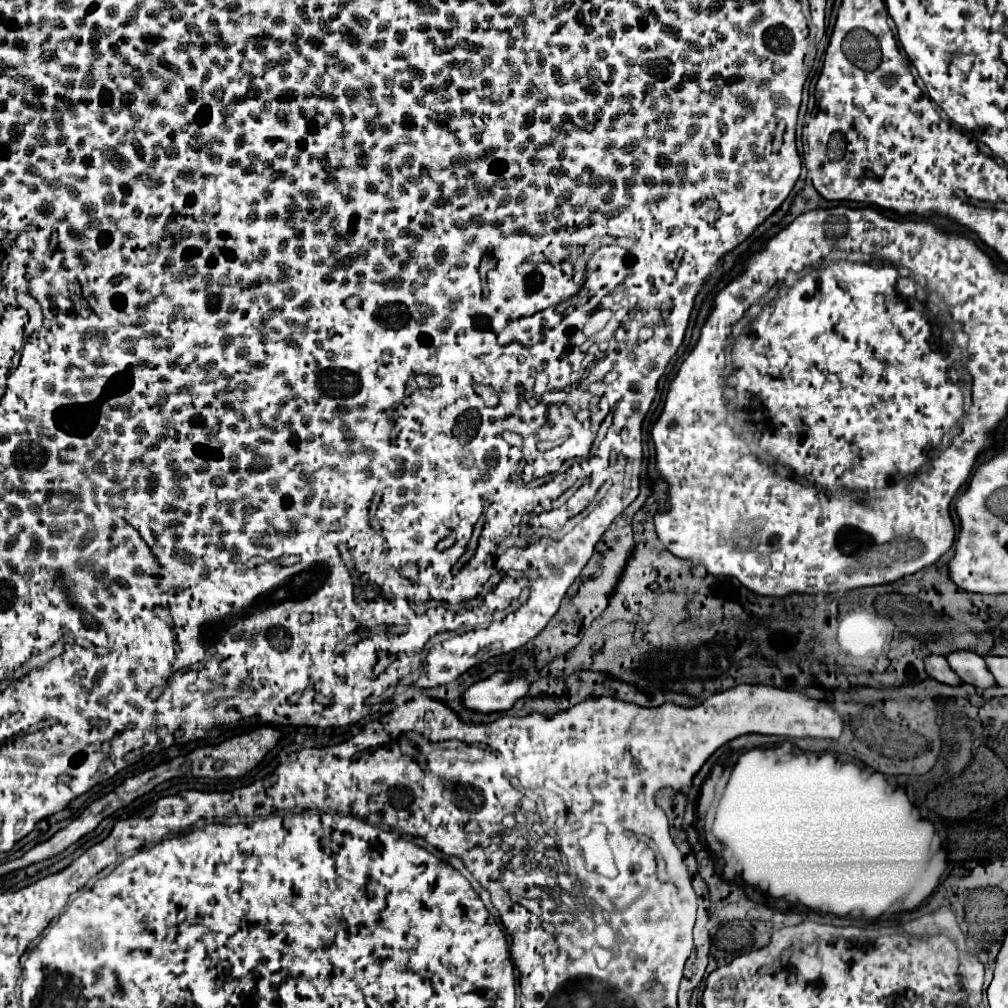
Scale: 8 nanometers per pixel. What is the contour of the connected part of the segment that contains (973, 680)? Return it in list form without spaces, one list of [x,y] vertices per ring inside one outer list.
[[[955,651],[955,653],[947,655],[947,661],[949,661],[951,669],[969,685],[975,685],[981,689],[989,689],[989,687],[997,685],[995,677],[991,677],[991,671],[987,669],[987,663],[977,653]]]

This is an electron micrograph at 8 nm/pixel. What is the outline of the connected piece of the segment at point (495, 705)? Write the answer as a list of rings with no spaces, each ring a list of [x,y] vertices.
[[[523,671],[495,673],[489,679],[471,685],[463,693],[463,705],[475,713],[485,713],[485,715],[507,711],[515,705],[517,699],[525,697],[527,689],[529,683]]]

